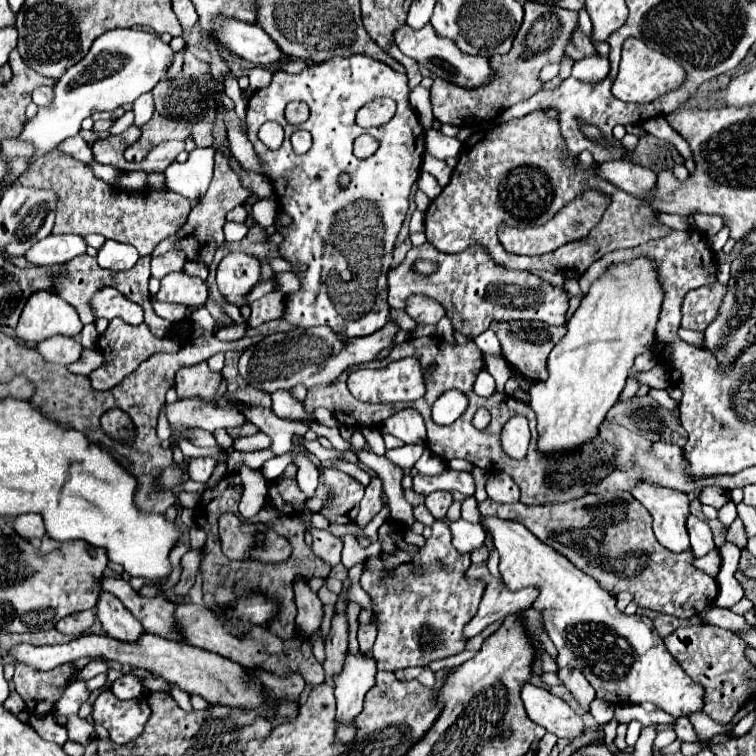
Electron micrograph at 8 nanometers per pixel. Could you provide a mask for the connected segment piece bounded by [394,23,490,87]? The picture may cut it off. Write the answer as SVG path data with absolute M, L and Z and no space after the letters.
M426 23L422 29L414 31L410 25L402 25L394 31L394 41L398 45L398 49L412 57L416 63L424 65L434 77L442 77L454 85L460 87L478 87L482 83L486 83L486 79L490 79L490 65L488 59L482 57L472 57L466 55L462 51L458 51L458 45L452 39L444 39L440 37L434 27L430 27L430 23Z

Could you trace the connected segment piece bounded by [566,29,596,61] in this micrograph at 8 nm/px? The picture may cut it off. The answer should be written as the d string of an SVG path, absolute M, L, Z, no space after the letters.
M576 29L576 33L574 33L572 39L570 39L570 45L566 47L566 55L570 55L570 57L576 59L576 61L580 61L580 59L584 59L586 55L596 55L596 49L594 49L594 45L588 41L588 37L582 37L580 31Z

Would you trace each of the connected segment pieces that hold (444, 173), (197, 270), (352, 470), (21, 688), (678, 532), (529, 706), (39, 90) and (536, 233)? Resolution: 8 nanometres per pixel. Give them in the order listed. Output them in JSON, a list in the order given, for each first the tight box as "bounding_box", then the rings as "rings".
[{"bounding_box":[422,157,452,187],"rings":[[[424,157],[424,163],[422,163],[422,171],[430,173],[436,177],[436,181],[440,183],[440,187],[444,187],[448,181],[450,181],[450,175],[452,175],[452,169],[444,163],[444,161],[438,161],[434,157]]]},{"bounding_box":[184,261,208,279],"rings":[[[190,261],[184,265],[184,273],[186,275],[194,275],[194,277],[200,277],[200,279],[206,279],[208,277],[208,267],[204,263],[198,263],[198,261]]]},{"bounding_box":[332,460,370,487],"rings":[[[332,460],[332,463],[335,469],[355,477],[364,485],[364,487],[367,487],[369,485],[370,476],[366,472],[358,468],[357,465],[354,465],[353,463],[347,461],[340,460]]]},{"bounding_box":[14,663,74,705],"rings":[[[66,663],[52,671],[30,671],[30,667],[16,667],[14,685],[26,703],[34,701],[50,701],[52,705],[58,701],[62,691],[68,685],[70,675],[74,673],[72,665]]]},{"bounding_box":[630,481,690,551],"rings":[[[640,481],[632,485],[630,493],[652,513],[654,535],[660,545],[670,551],[684,551],[690,547],[686,519],[690,515],[688,495],[676,489],[660,487],[650,481]]]},{"bounding_box":[522,683,584,739],"rings":[[[524,683],[522,701],[528,717],[534,723],[542,725],[546,731],[566,739],[574,739],[582,733],[584,725],[580,715],[576,715],[562,699],[558,699],[550,691],[536,687],[532,683]]]},{"bounding_box":[32,87,52,107],"rings":[[[36,87],[34,93],[32,93],[32,99],[38,107],[40,105],[50,105],[52,103],[52,87]]]},{"bounding_box":[498,191,608,255],"rings":[[[588,191],[586,195],[580,195],[580,199],[574,199],[574,203],[568,203],[566,207],[562,207],[562,211],[558,211],[558,217],[554,217],[550,223],[536,229],[526,229],[526,231],[500,227],[498,237],[502,237],[502,245],[506,247],[506,251],[520,253],[520,255],[542,255],[542,253],[558,249],[562,243],[570,243],[574,239],[586,237],[588,231],[598,223],[598,217],[602,217],[606,205],[608,205],[608,199],[602,193]]]}]

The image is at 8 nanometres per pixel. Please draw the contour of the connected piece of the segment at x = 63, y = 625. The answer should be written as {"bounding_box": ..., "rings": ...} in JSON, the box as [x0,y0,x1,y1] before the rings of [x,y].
{"bounding_box":[56,611,96,635],"rings":[[[82,611],[82,613],[74,613],[74,615],[68,615],[66,619],[62,619],[60,623],[56,623],[56,629],[60,633],[66,633],[66,635],[80,635],[84,631],[88,631],[92,627],[92,623],[96,621],[96,615],[94,611]]]}

